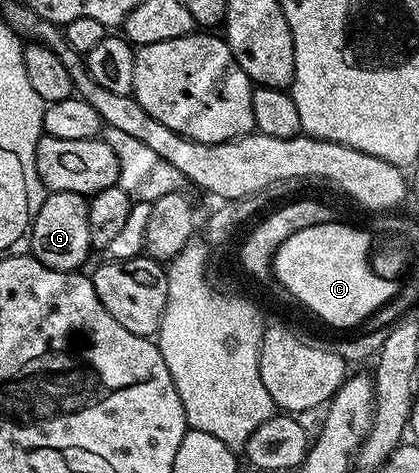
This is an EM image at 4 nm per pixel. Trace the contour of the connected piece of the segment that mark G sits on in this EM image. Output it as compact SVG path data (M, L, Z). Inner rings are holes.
M52 192L45 197L42 208L34 212L30 253L44 266L55 270L79 271L92 250L88 198L74 192Z

